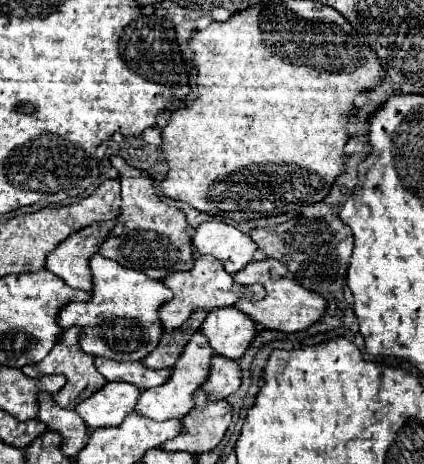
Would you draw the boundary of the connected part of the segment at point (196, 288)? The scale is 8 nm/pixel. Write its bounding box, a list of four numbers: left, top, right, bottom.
[159,255,265,333]

